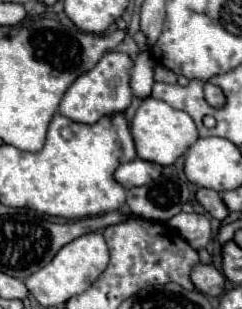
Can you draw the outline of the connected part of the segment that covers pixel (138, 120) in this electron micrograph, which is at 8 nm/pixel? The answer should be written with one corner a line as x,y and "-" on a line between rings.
145,97
143,103
139,105
131,121
131,133
133,133
137,157
157,165
173,165
197,141
197,127
193,119
185,111
179,111
167,105
165,101
153,97

